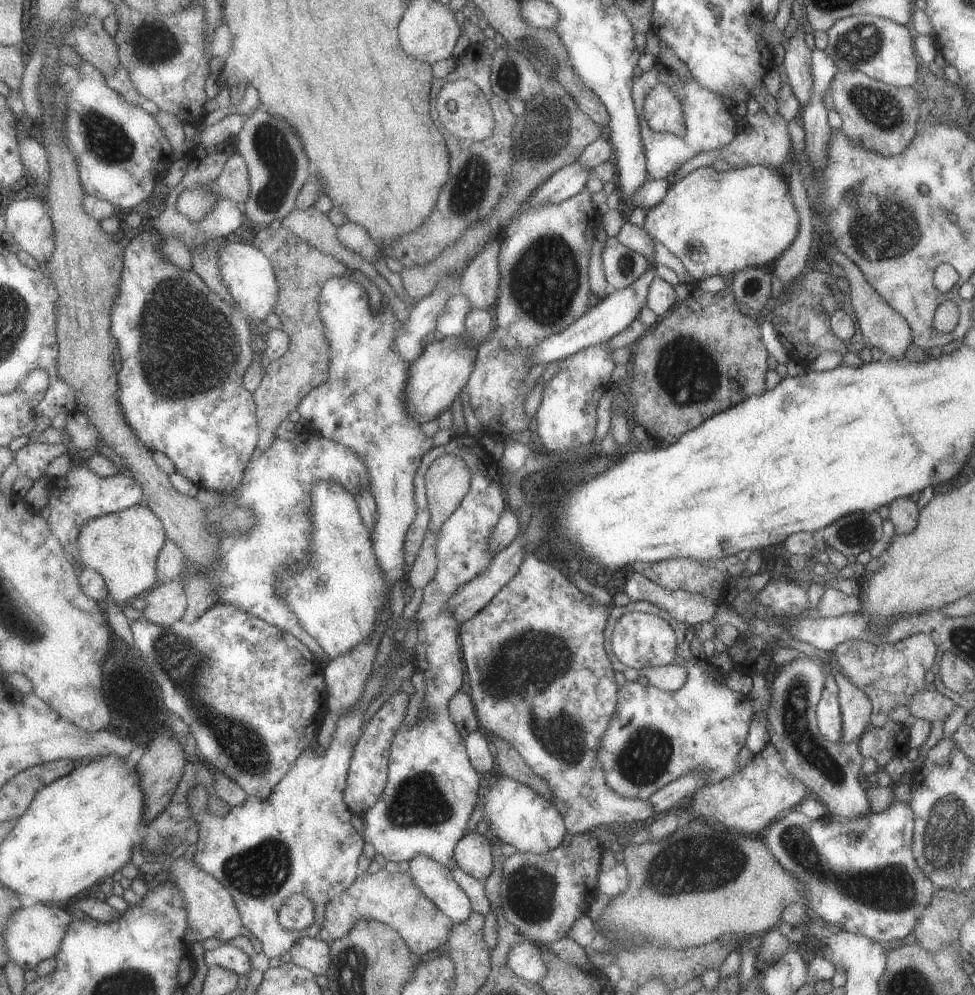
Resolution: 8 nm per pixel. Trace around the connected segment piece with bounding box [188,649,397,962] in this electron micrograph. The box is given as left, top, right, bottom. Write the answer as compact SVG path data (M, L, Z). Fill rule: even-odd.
M393 649L389 654L389 661L368 680L366 694L358 706L350 715L337 720L337 732L324 756L317 756L313 749L307 750L298 758L286 778L274 788L269 799L248 796L245 804L232 807L230 813L221 815L210 809L210 794L205 785L194 786L188 794L190 810L200 828L197 844L200 867L215 875L217 880L230 889L245 924L263 941L264 953L275 962L282 954L290 952L303 937L319 938L328 904L336 896L343 894L361 875L359 858L363 854L366 840L351 824L354 812L347 806L344 797L356 744L365 730L365 710L380 694L379 690L394 658L397 658L397 654ZM296 893L307 895L313 901L316 912L315 922L300 931L285 928L280 921L280 912L287 899Z

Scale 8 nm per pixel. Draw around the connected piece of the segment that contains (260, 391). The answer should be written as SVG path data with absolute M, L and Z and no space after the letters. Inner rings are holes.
M283 225L278 229L271 229L270 227L257 228L253 230L253 234L255 236L253 244L257 248L263 249L263 252L266 252L267 256L270 256L270 259L273 261L274 269L282 288L279 304L275 307L274 313L279 316L282 329L291 337L290 351L267 366L261 384L253 392L255 402L258 404L258 421L260 426L260 441L254 452L255 456L258 457L263 455L268 448L271 448L271 445L276 441L277 428L283 424L283 420L287 420L293 410L298 410L299 405L309 392L325 384L330 377L330 344L326 337L326 328L322 316L320 315L320 296L326 282L335 277L349 277L354 281L359 281L370 294L370 301L374 311L382 309L384 296L382 290L372 281L370 276L367 276L360 270L353 270L342 261L337 260L333 255L321 252L319 248L301 240L290 228Z

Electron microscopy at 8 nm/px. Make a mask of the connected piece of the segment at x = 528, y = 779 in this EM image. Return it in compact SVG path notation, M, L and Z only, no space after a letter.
M490 735L496 748L496 760L502 776L517 779L523 784L534 788L540 795L546 799L554 800L550 784L542 776L539 776L531 765L523 758L520 750L513 746L505 737Z

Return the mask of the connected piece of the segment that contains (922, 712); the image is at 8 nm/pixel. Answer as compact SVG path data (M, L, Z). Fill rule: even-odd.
M923 690L910 698L906 705L911 714L917 718L924 718L929 723L940 720L941 724L951 712L953 712L954 702L945 698L939 691Z

